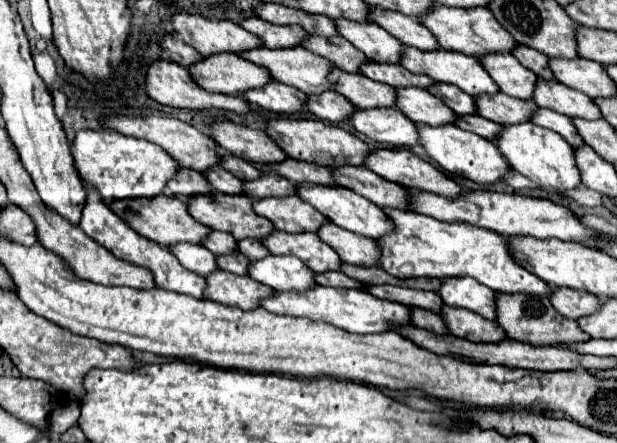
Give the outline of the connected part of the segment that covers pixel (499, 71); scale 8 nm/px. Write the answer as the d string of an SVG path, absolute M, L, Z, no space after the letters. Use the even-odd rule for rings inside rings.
M485 55L481 59L501 93L515 99L533 99L537 75L525 69L513 55Z

